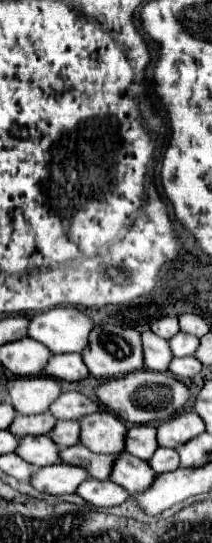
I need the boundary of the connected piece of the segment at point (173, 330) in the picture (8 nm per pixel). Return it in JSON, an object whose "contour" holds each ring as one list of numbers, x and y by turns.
{"contour":[[162,317,162,319,158,319,152,325,152,331,158,337,162,337,162,335,176,335,180,331,180,325,178,325,178,319,176,317]]}

